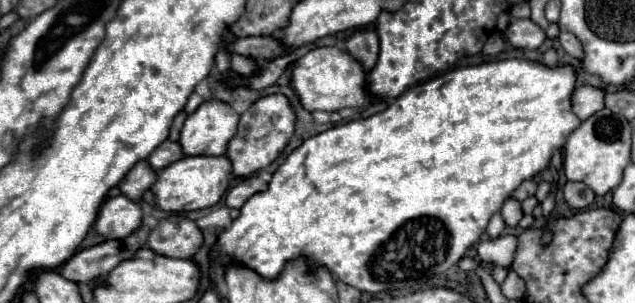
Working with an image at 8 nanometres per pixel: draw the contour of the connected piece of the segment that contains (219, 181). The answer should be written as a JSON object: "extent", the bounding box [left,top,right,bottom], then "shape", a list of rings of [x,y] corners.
{"extent":[151,157,231,213],"shape":[[[183,157],[173,165],[165,167],[157,173],[157,181],[151,185],[151,193],[155,195],[155,205],[163,211],[181,213],[181,211],[197,211],[213,207],[221,195],[229,189],[231,169],[227,157]]]}

